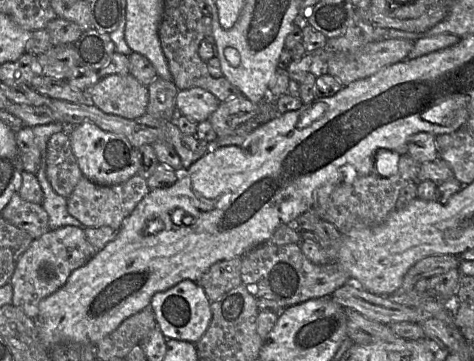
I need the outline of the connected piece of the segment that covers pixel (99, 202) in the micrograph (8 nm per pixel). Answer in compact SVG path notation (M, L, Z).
M137 174L126 182L113 186L99 185L85 176L81 176L67 199L67 210L72 217L84 224L85 227L108 226L119 230L125 219L149 192L147 180Z

